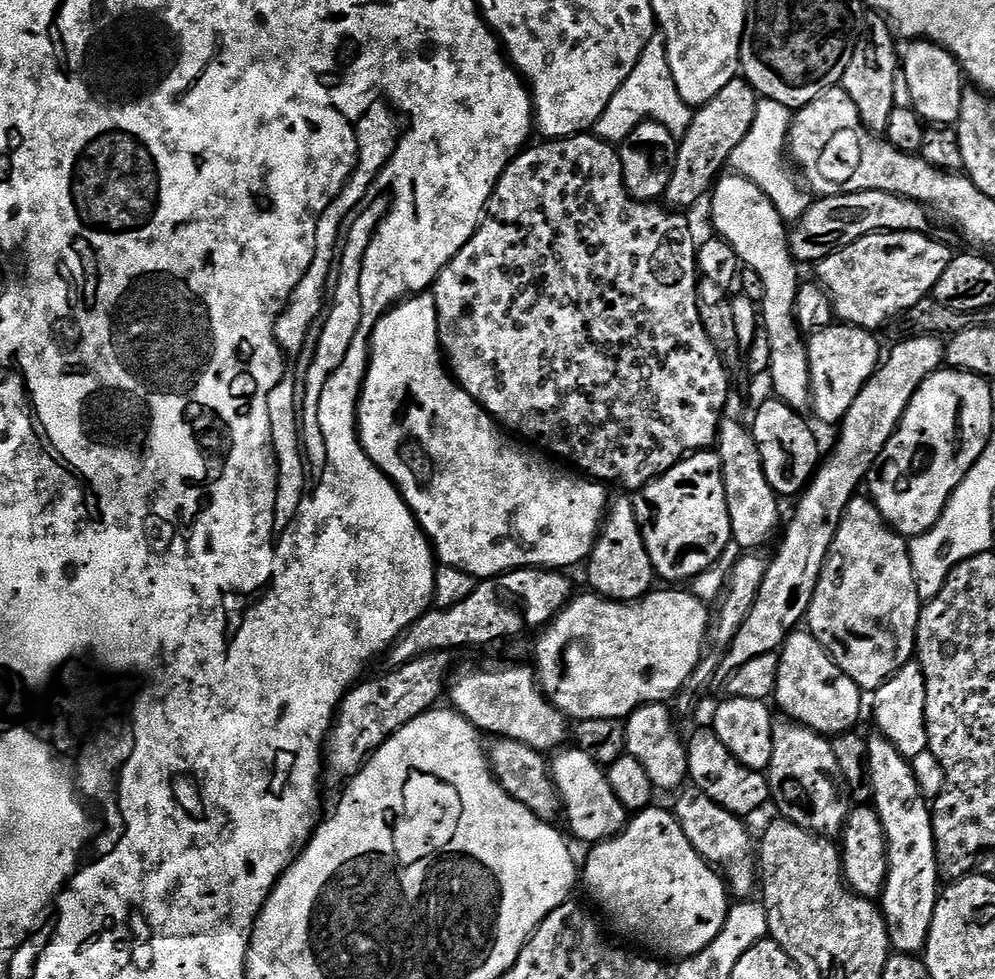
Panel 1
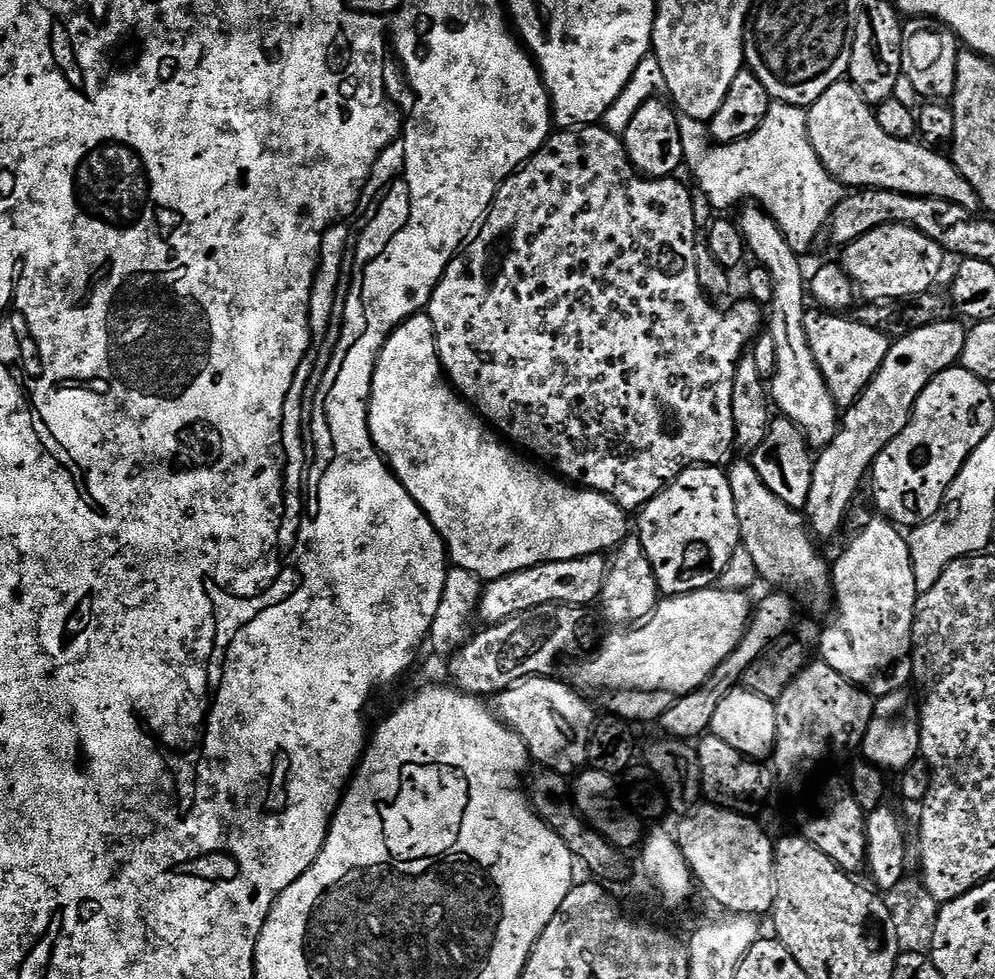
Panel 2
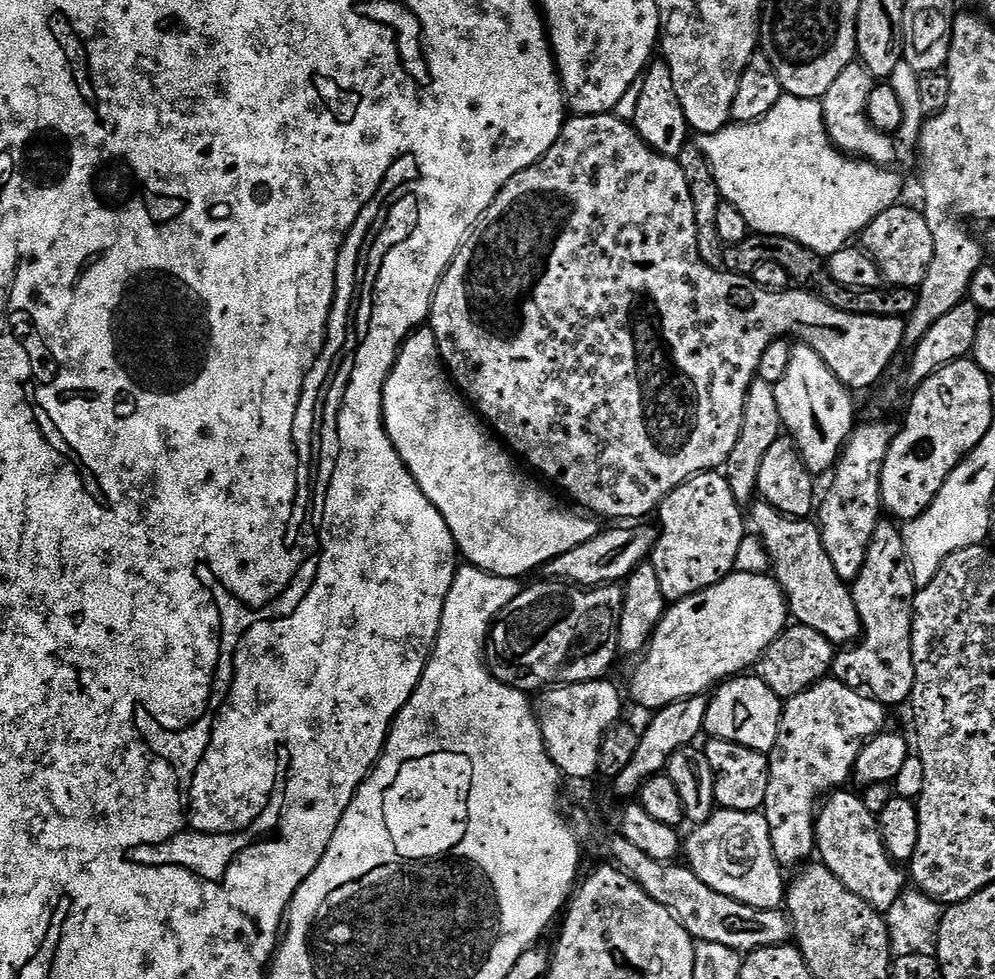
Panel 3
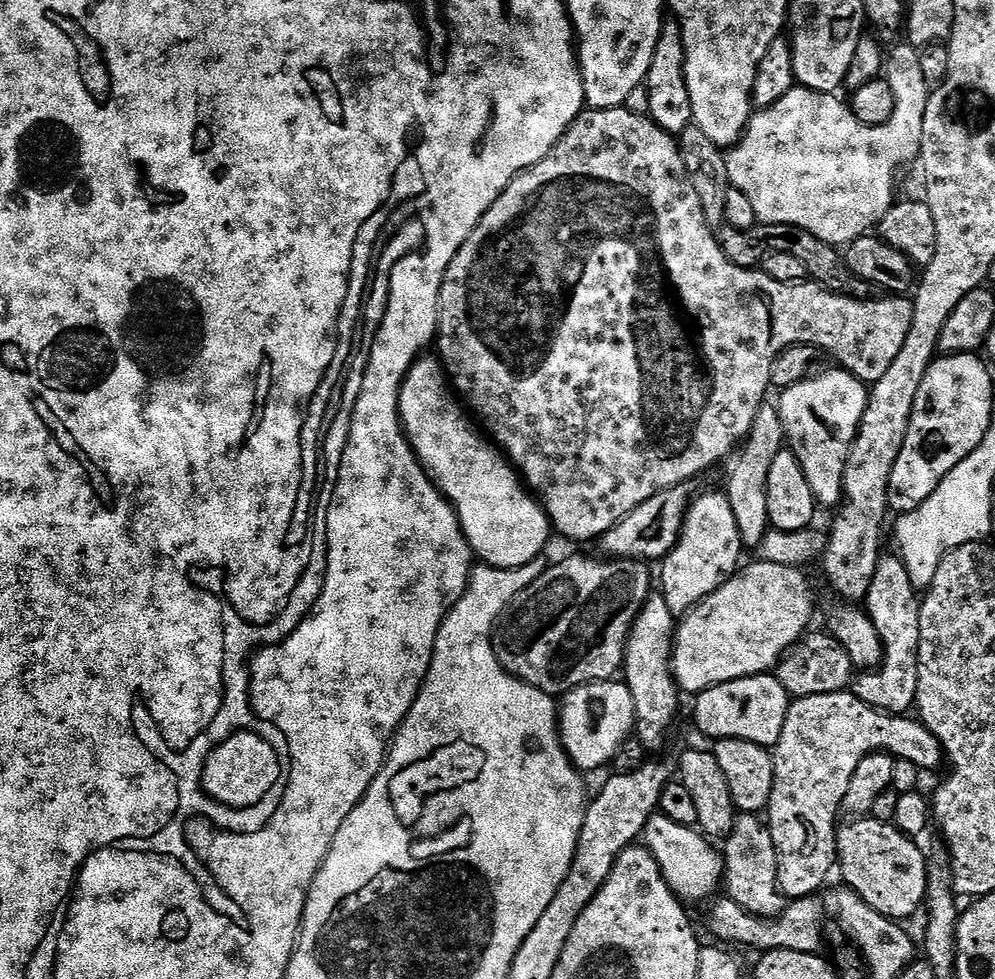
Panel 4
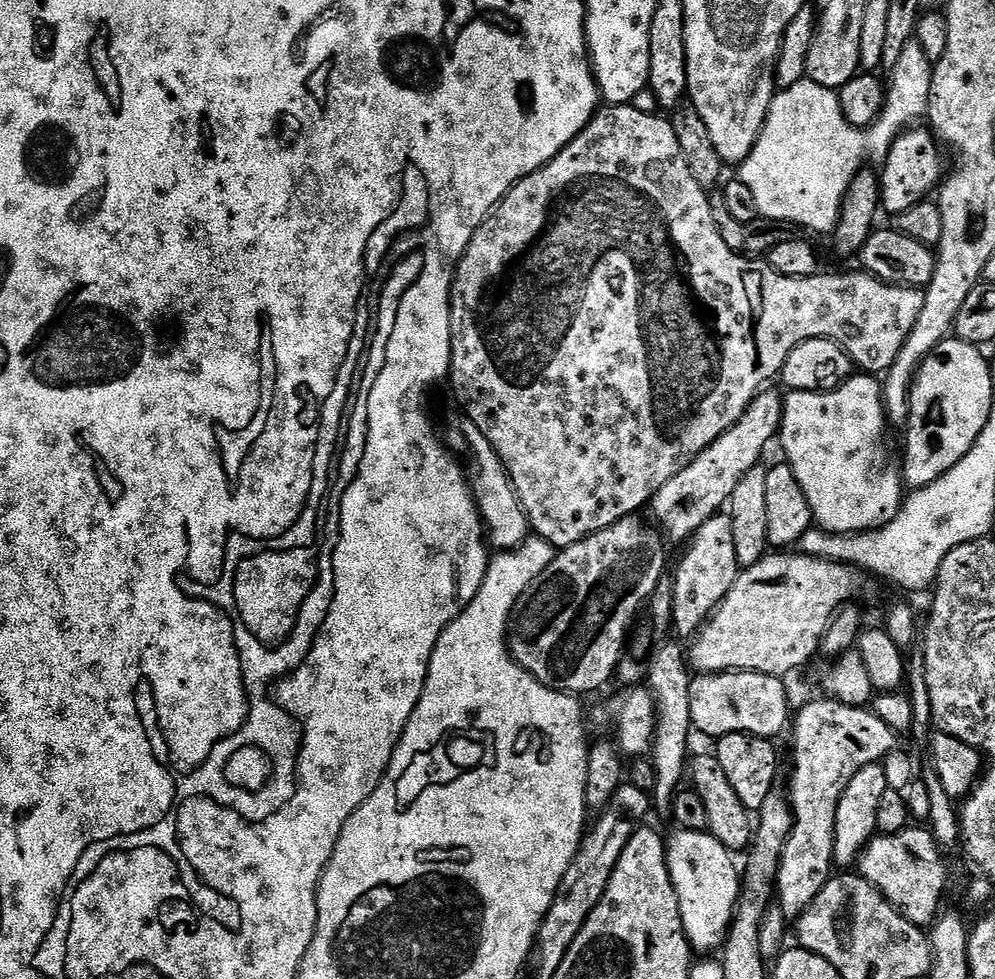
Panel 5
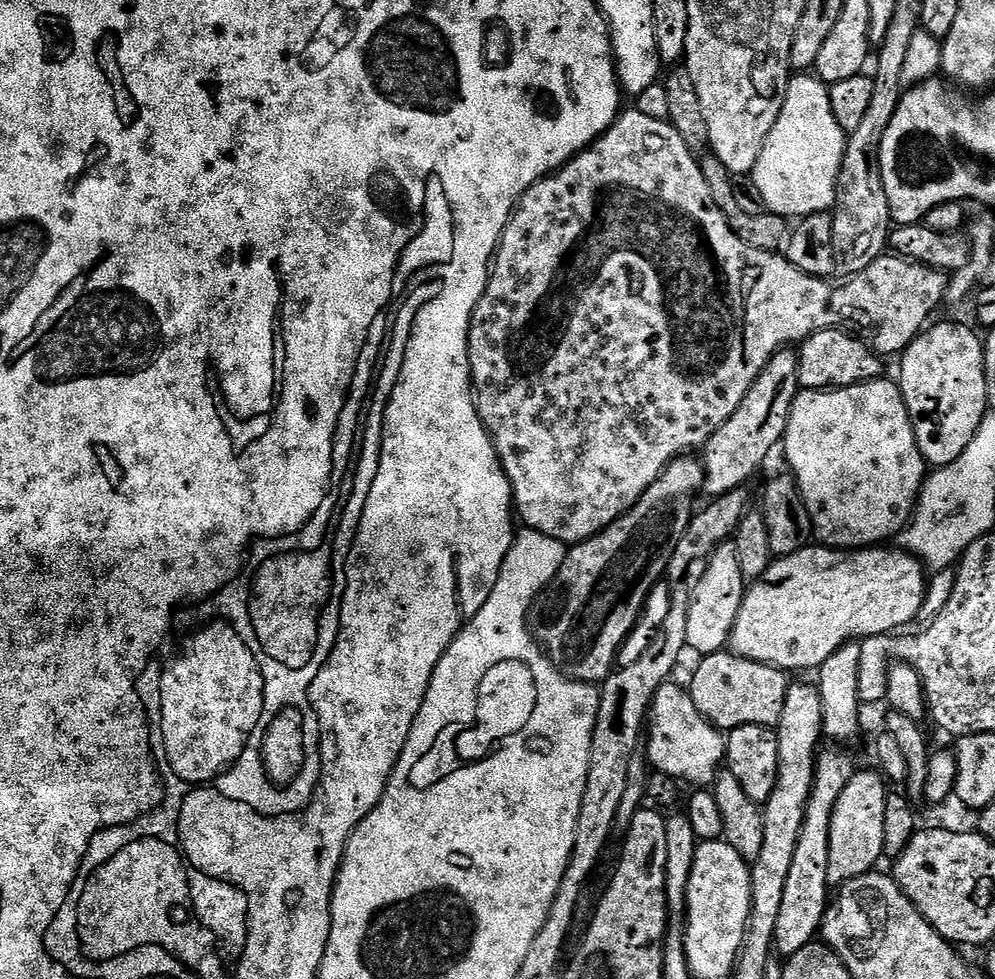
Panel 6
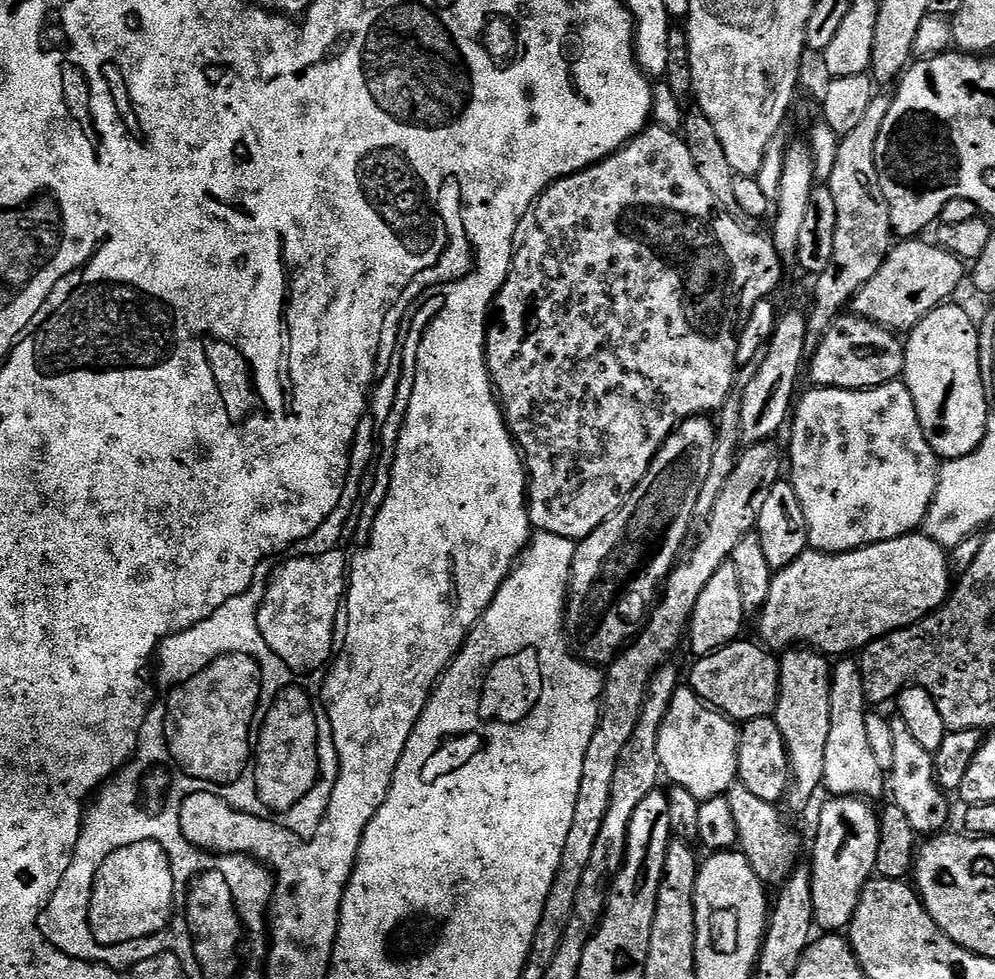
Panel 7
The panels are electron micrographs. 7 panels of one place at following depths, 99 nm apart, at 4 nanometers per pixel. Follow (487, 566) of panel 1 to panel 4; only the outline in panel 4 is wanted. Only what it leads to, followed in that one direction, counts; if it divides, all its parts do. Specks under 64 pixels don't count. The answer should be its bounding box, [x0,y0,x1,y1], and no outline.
[400,355,554,568]

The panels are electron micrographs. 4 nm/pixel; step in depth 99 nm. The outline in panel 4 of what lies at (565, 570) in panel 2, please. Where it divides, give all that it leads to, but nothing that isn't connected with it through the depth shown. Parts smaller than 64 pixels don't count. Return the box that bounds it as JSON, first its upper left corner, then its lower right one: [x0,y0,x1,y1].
[598,484,690,562]

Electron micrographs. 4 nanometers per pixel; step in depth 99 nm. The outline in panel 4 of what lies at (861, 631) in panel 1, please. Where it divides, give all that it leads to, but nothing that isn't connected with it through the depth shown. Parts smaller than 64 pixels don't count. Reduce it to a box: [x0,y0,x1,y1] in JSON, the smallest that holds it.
[850,555,920,714]

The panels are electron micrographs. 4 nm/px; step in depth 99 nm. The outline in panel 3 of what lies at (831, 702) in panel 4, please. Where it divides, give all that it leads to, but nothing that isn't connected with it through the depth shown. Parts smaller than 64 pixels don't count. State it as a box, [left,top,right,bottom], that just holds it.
[762,678,886,866]

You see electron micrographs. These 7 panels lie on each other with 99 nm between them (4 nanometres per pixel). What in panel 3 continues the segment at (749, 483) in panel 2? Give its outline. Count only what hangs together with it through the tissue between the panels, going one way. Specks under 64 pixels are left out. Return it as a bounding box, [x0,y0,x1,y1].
[746,502,862,646]

